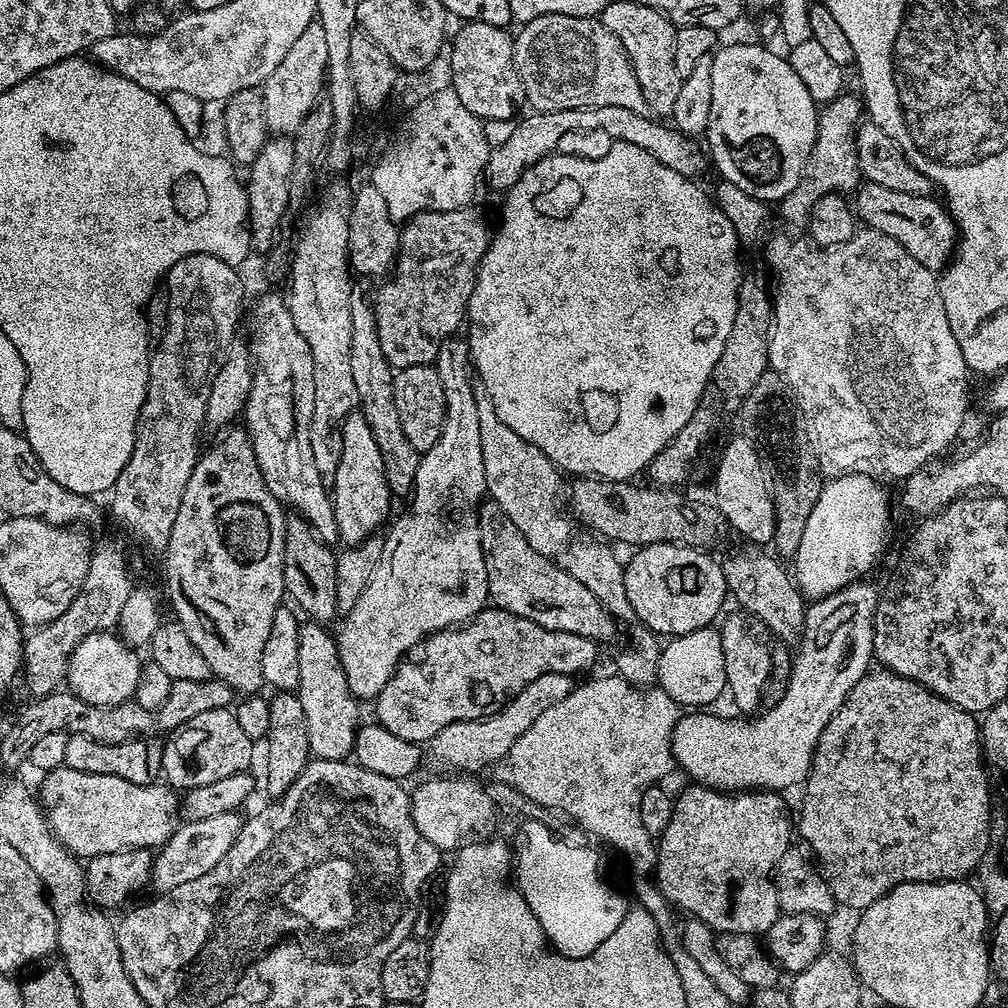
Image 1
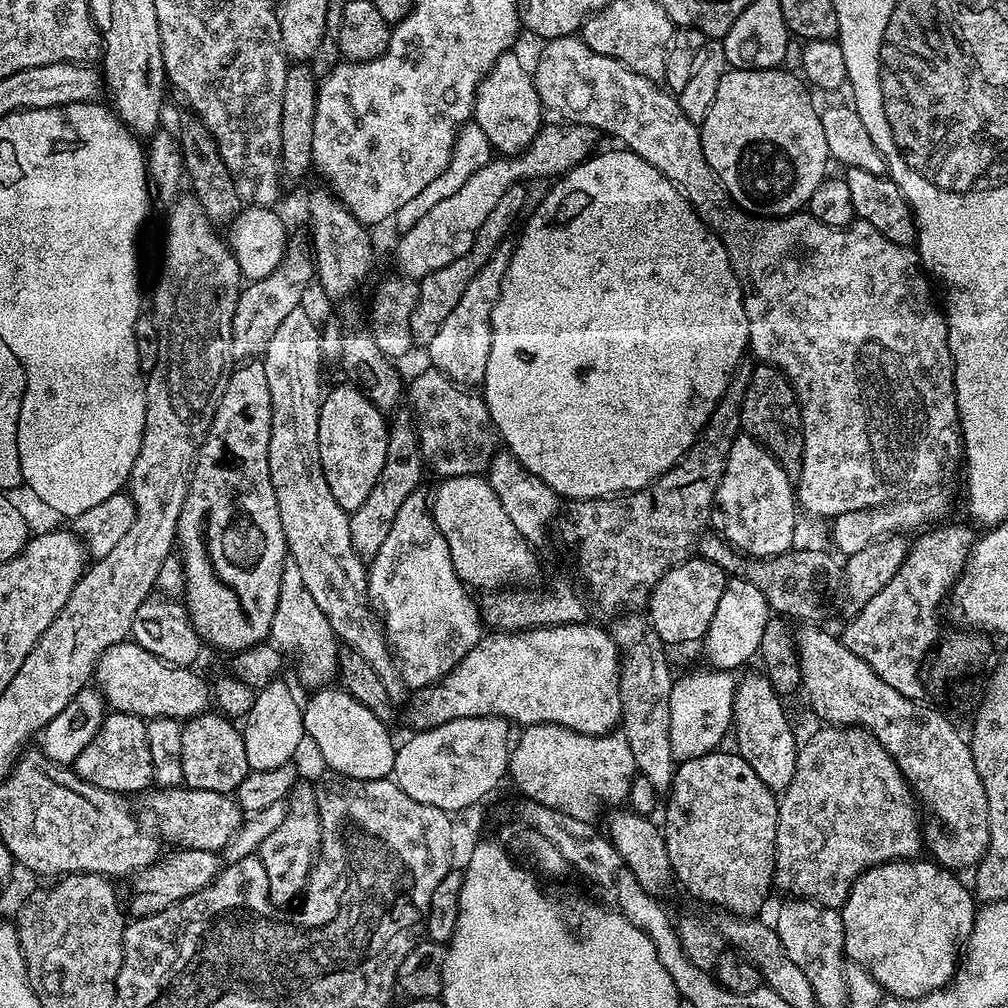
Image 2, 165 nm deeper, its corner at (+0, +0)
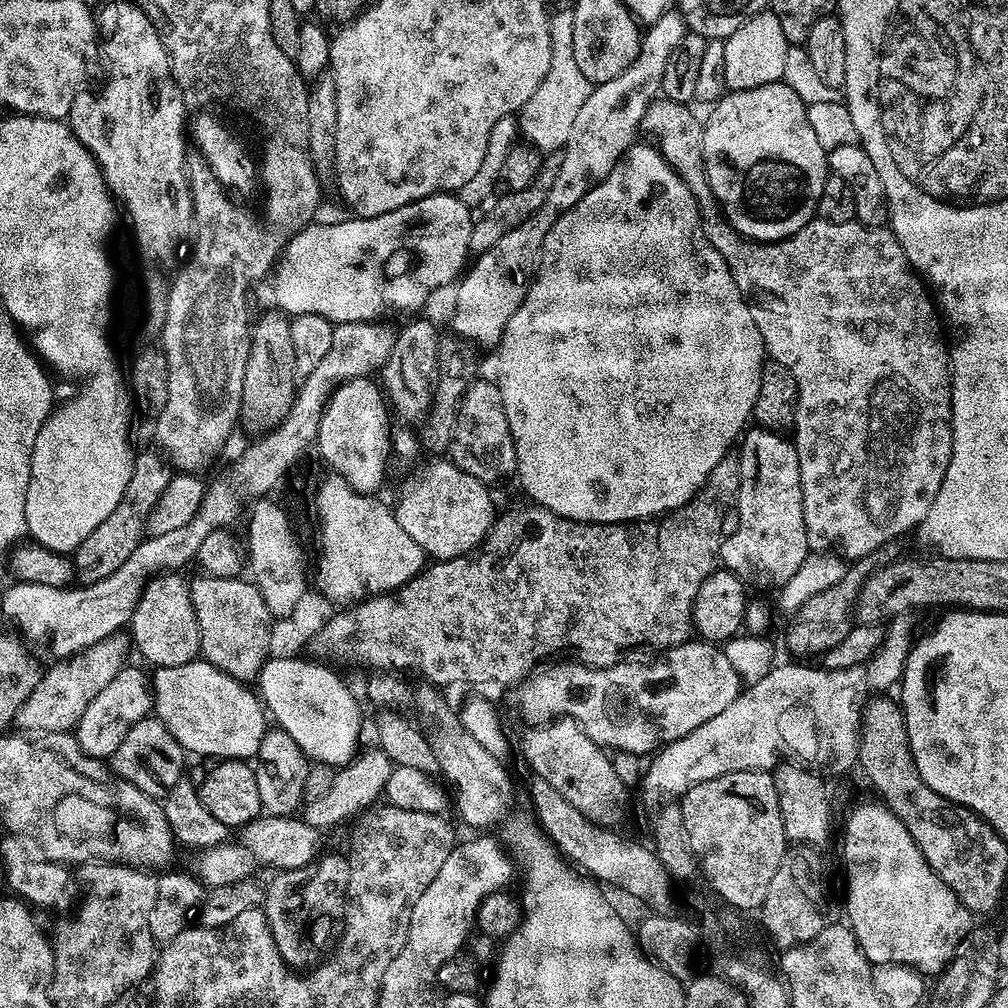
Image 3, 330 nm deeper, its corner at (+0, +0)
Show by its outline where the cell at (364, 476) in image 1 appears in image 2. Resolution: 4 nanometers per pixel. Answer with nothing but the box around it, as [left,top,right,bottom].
[318,382,389,513]

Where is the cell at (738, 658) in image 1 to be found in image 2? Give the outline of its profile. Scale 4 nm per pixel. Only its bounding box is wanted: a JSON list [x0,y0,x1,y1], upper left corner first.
[732,676,798,794]

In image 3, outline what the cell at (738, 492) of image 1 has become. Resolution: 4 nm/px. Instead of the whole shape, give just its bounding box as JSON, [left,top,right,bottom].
[718,426,810,590]

